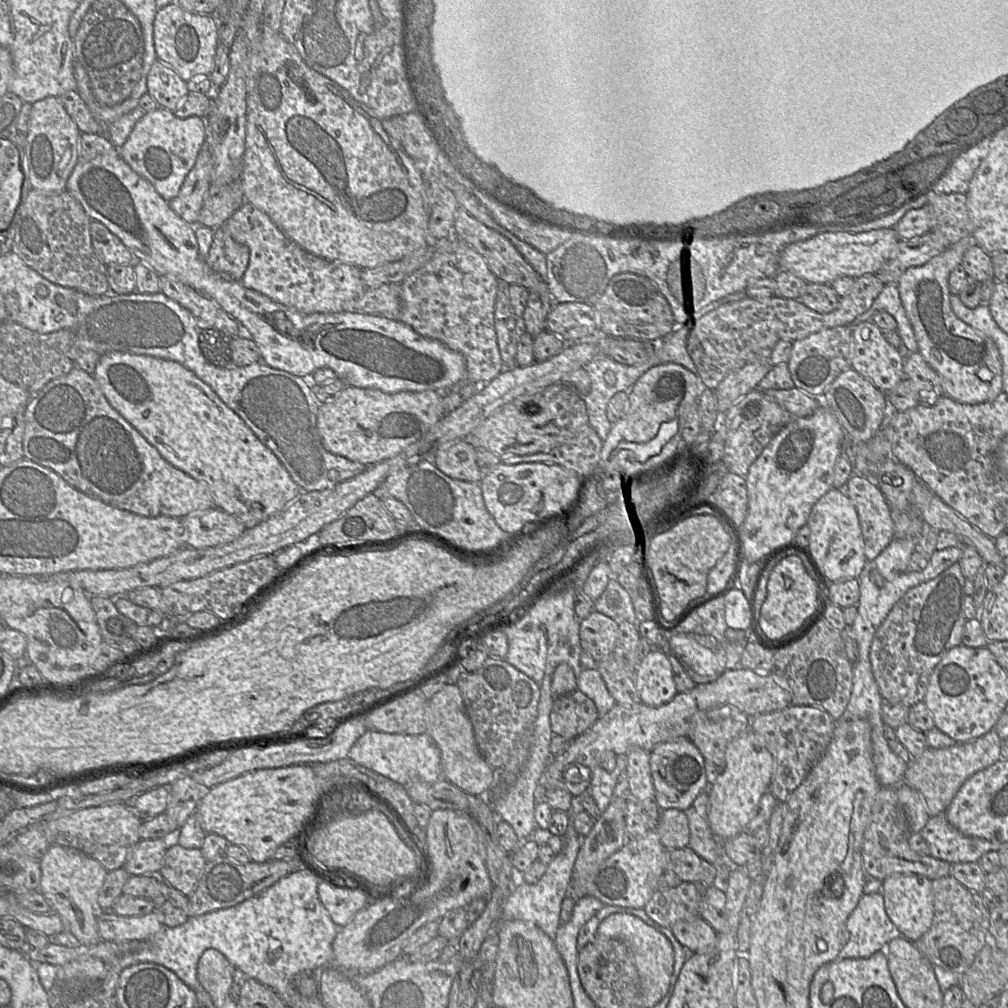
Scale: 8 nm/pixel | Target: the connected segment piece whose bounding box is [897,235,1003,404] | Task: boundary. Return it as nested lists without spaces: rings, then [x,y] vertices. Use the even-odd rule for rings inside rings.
[[[972,235],[961,239],[957,243],[950,245],[941,254],[933,257],[926,264],[907,269],[897,283],[902,305],[918,344],[918,352],[939,375],[943,394],[966,404],[980,404],[992,401],[1003,391],[1002,360],[997,346],[990,338],[961,321],[953,313],[950,305],[949,275],[956,266],[961,264],[965,252],[974,243]],[[982,367],[987,367],[992,373],[990,380],[986,381],[978,376],[978,371]]]

